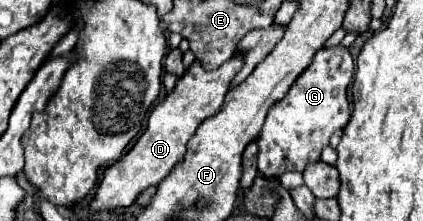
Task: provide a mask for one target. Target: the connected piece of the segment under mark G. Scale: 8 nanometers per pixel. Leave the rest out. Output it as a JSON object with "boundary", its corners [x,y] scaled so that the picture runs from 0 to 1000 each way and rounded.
{"boundary":[[[761,213],[738,294],[690,376],[676,439],[638,484],[619,602],[610,611],[610,765],[629,801],[652,801],[676,774],[714,783],[723,747],[757,729],[761,674],[794,593],[809,593],[827,548],[823,385],[837,348],[837,267],[823,213]]]}

